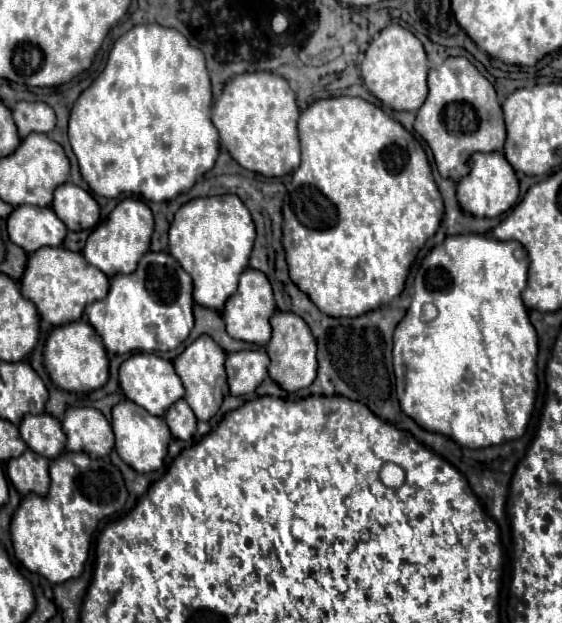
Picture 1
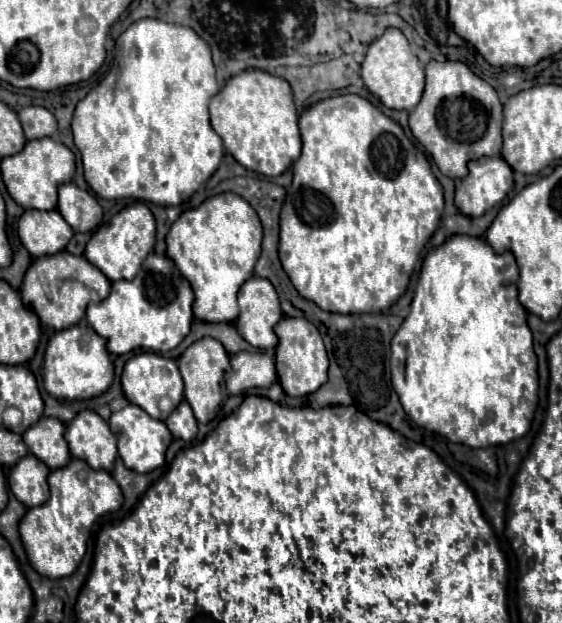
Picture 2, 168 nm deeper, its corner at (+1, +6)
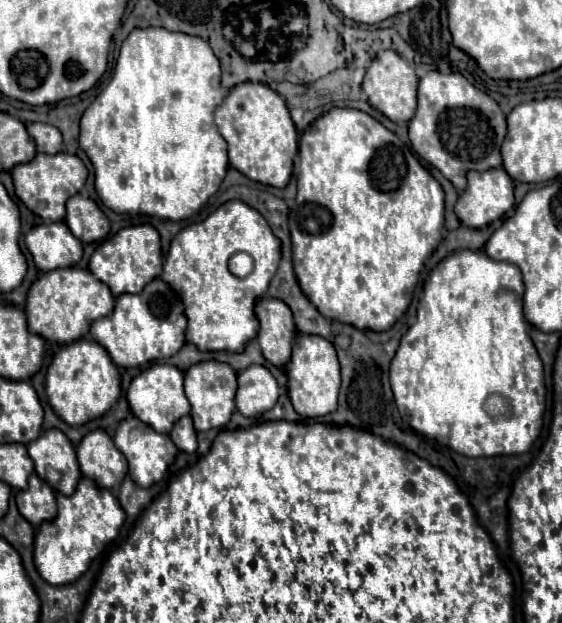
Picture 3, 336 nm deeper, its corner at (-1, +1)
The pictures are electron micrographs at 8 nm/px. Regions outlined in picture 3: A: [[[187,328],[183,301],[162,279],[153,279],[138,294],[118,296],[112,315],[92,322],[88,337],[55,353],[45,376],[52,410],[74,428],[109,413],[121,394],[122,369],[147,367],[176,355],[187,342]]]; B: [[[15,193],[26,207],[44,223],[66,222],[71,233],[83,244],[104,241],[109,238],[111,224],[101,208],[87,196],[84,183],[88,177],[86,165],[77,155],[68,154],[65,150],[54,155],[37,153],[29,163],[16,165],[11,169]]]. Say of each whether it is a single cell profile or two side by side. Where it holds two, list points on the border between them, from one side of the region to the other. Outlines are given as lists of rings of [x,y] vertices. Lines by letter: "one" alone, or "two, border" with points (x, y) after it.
A: two, border (88, 337), (99, 343), (106, 350), (111, 360), (121, 369)
B: two, border (81, 192), (78, 191), (66, 202), (65, 221)

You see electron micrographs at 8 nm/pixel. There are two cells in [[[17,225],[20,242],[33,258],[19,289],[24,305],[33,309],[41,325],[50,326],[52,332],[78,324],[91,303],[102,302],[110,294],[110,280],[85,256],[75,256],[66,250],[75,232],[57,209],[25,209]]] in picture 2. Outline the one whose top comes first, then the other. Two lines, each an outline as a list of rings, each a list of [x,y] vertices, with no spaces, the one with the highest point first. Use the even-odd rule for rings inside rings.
[[[25,209],[17,225],[20,242],[33,259],[61,252],[75,234],[57,209]]]
[[[66,249],[33,259],[32,264],[24,273],[24,279],[19,289],[24,305],[33,309],[33,312],[38,315],[41,325],[44,328],[50,326],[52,332],[70,328],[70,326],[81,322],[81,319],[85,317],[87,307],[91,303],[102,302],[110,294],[110,291],[111,282],[102,274],[102,271],[90,264],[85,256],[75,256]]]

